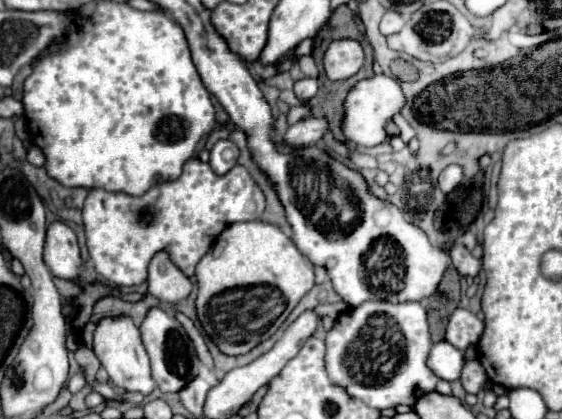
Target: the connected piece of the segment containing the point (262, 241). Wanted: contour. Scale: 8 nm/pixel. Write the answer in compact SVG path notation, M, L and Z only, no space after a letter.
M235 222L227 226L215 240L215 246L197 264L197 318L209 338L223 354L241 356L263 340L271 338L287 320L299 300L313 288L315 276L311 262L299 252L295 242L275 224L269 222Z

